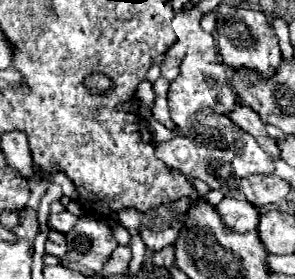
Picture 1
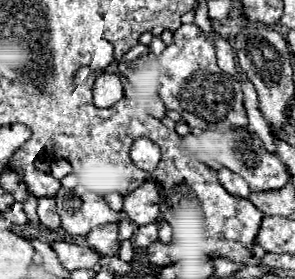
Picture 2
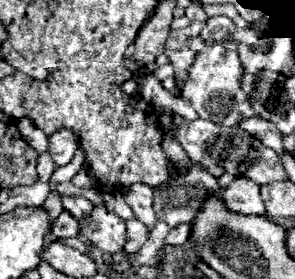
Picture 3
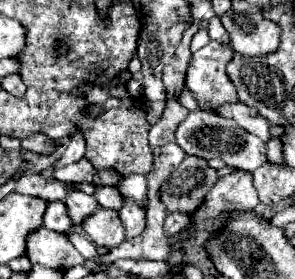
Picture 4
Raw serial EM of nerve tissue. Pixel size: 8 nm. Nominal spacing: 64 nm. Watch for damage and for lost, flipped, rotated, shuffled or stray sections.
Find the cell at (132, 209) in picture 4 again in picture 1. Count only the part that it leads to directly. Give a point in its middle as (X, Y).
(121, 257)

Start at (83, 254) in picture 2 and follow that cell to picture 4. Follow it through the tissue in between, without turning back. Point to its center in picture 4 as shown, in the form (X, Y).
(45, 246)

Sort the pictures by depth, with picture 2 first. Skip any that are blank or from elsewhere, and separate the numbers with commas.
2, 1, 3, 4

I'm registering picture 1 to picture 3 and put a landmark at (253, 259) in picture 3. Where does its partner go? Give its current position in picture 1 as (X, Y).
(244, 278)

